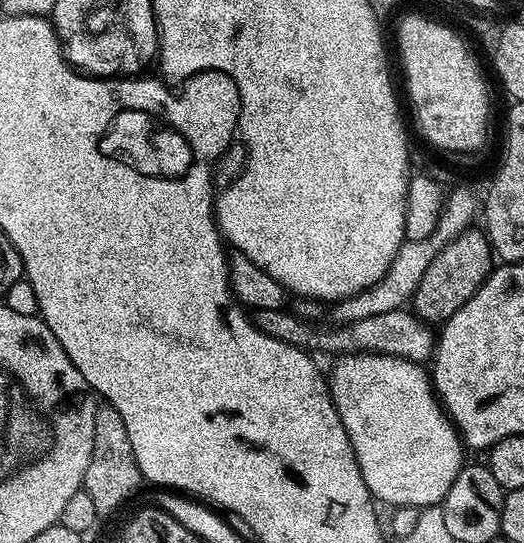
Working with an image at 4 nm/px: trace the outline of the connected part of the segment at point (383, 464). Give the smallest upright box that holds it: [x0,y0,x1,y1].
[328,355,463,508]

